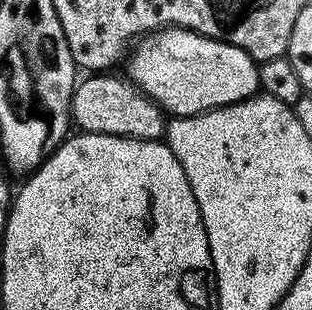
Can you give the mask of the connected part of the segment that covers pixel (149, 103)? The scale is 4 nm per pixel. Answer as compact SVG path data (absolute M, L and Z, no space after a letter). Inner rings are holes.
M95 72L78 83L71 92L71 117L80 131L89 134L108 134L137 140L159 140L165 134L165 111L149 97L144 90L135 87L135 83L126 77L114 78L111 72Z

